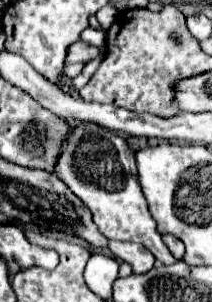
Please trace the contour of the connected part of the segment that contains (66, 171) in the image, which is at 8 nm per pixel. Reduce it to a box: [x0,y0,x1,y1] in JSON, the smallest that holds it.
[57,123,177,265]

